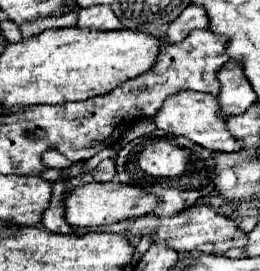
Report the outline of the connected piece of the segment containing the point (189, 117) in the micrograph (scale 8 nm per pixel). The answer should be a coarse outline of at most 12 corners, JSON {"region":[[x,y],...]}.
{"region":[[170,94],[154,116],[166,134],[212,152],[240,150],[218,116],[218,100]]}

